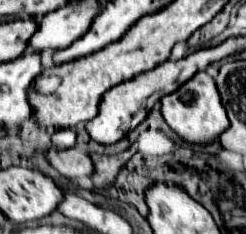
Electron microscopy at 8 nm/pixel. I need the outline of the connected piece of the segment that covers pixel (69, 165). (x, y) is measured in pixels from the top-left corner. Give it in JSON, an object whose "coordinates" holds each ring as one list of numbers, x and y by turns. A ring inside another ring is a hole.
{"coordinates":[[70,148,70,150,64,150,64,152,58,152,58,150,48,150,48,160,50,164,66,178,70,180,78,180,78,178,84,178,84,176,92,176,94,174,94,164,90,160,90,156,86,156,86,152,78,150,78,148]]}

